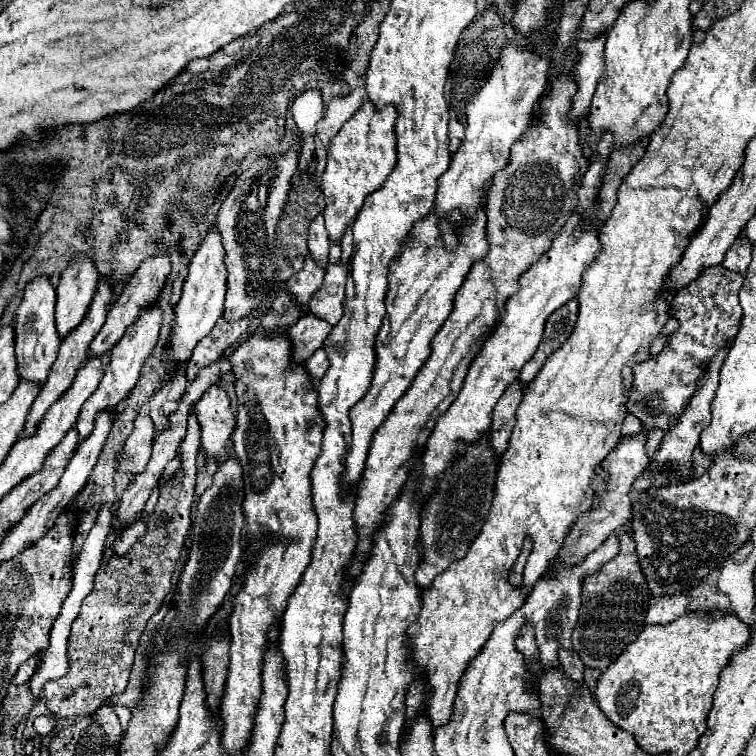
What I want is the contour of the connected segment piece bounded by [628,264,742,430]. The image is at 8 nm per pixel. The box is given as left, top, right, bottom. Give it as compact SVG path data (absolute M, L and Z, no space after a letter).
M718 264L706 268L704 274L676 294L676 310L672 316L678 318L680 328L672 332L672 342L658 356L650 358L650 362L636 364L628 412L642 420L644 430L666 430L672 422L676 422L716 350L738 334L742 316L742 306L738 302L740 286L742 276Z

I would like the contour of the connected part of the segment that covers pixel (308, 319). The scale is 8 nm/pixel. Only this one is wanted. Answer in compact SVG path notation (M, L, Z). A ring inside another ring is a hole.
M306 312L296 324L292 324L292 328L288 328L288 336L292 340L294 360L296 362L308 360L322 346L324 338L328 336L328 330L330 330L328 322L310 312Z

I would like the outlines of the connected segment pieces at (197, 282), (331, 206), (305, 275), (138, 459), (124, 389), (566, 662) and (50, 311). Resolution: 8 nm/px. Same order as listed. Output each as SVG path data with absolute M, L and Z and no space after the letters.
M212 224L188 266L188 276L182 286L182 298L176 306L176 320L174 320L174 328L172 328L172 336L170 336L170 350L168 350L168 354L170 354L168 358L172 362L188 360L194 346L198 344L198 340L208 336L210 330L214 328L214 324L218 322L218 318L224 310L224 294L226 294L226 278L228 278L224 258L226 258L226 250L222 246L220 230L216 224Z
M368 100L350 120L344 122L338 134L330 140L326 168L322 174L322 192L326 200L324 220L332 242L340 242L346 226L356 220L364 198L378 190L378 186L382 186L386 176L392 172L396 164L396 142L392 138L396 116L398 112L392 104L376 108Z
M308 254L304 258L304 268L286 280L288 290L294 294L294 298L298 300L300 306L306 306L308 300L312 298L312 294L322 286L324 274L326 274L326 270L320 264L316 264L316 260Z
M138 416L134 420L134 430L128 436L122 452L118 454L118 468L124 472L140 472L148 462L150 440L154 434L154 424L150 416Z
M150 304L148 308L144 308L138 316L138 320L126 330L126 334L120 338L120 342L116 342L116 346L112 346L110 350L110 362L108 362L108 368L100 380L100 386L96 388L96 392L84 402L82 410L80 410L80 418L78 418L78 434L80 434L80 440L86 438L90 432L92 432L92 426L94 426L94 416L98 410L104 410L104 408L116 408L118 402L134 388L136 380L138 380L138 374L140 374L140 368L144 366L146 358L152 354L156 342L158 342L158 332L160 332L160 326L162 326L162 310L158 304Z
M560 650L560 664L564 666L564 674L568 680L576 682L576 684L584 684L584 664L580 662L576 652L568 652L568 650Z
M38 276L30 280L24 288L24 300L16 310L16 360L18 360L18 374L22 380L32 382L46 382L50 366L54 364L60 348L60 334L54 324L54 306L56 306L56 290L48 276Z

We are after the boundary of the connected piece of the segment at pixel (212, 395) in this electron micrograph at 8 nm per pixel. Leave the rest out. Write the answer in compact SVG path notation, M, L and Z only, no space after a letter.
M210 386L196 402L196 418L202 430L200 454L204 460L214 460L216 464L226 462L230 458L228 448L232 444L232 434L236 428L226 392L218 386Z

